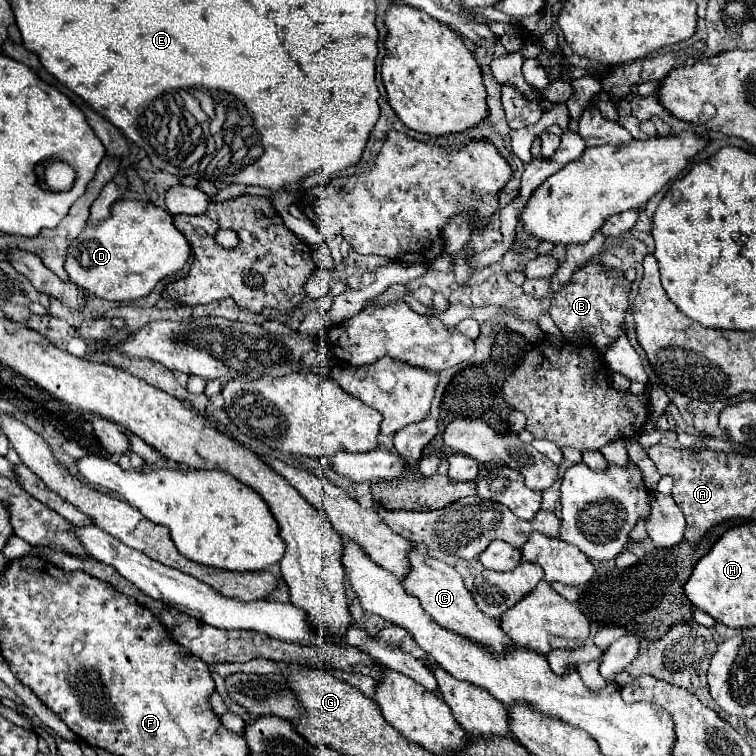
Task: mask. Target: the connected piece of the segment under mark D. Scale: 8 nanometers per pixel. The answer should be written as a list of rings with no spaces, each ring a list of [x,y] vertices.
[[[119,199],[111,205],[111,215],[105,221],[101,221],[97,227],[85,227],[79,233],[79,237],[71,243],[65,261],[65,271],[69,279],[73,279],[73,283],[77,283],[81,289],[101,299],[119,303],[119,301],[133,301],[149,295],[163,277],[181,271],[189,261],[189,255],[191,255],[191,247],[187,239],[175,229],[173,217],[165,209],[153,205],[151,201]]]

